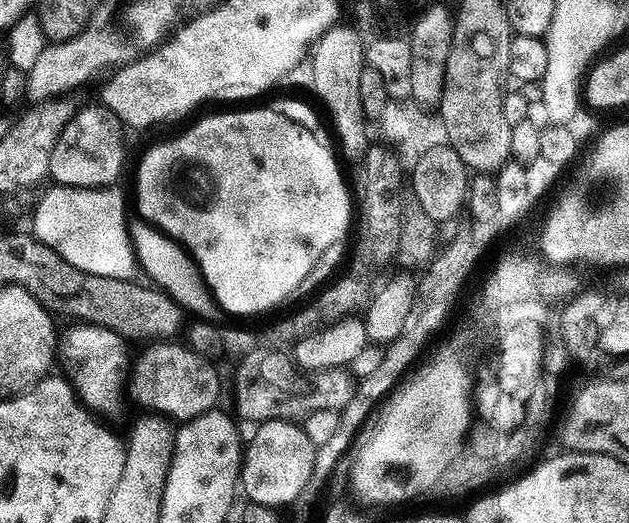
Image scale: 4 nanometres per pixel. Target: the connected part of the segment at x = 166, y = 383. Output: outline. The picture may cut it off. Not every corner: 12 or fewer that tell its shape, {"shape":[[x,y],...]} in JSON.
{"shape":[[185,344],[133,358],[130,397],[174,423],[215,408],[218,373]]}

